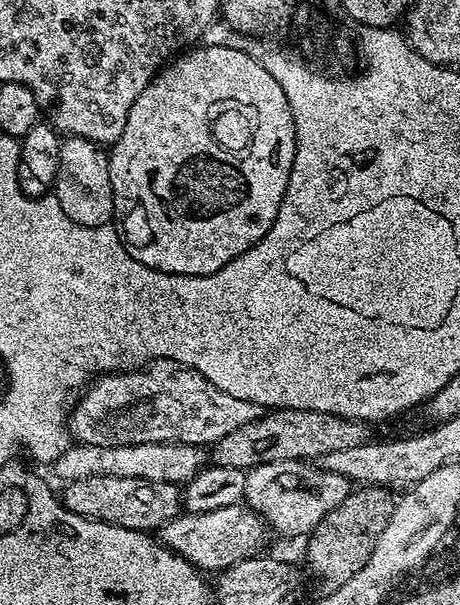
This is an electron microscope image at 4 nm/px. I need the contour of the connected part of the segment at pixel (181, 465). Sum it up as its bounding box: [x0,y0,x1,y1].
[52,442,204,486]

